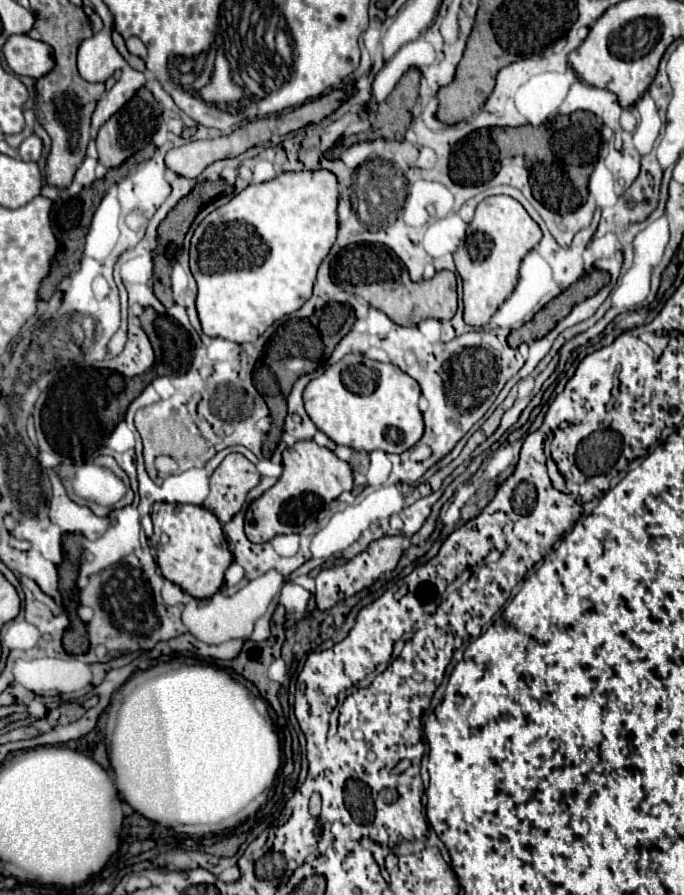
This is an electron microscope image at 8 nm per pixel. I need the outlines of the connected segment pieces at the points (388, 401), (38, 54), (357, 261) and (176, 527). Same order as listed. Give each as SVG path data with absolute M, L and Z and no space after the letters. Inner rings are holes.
M359 353L345 355L339 363L331 365L323 375L311 379L303 391L305 411L319 431L323 431L337 445L347 445L367 453L375 449L381 449L385 453L403 453L421 439L423 417L417 405L419 397L421 397L419 383L407 373L403 373L397 365L371 361Z
M11 35L1 47L9 69L17 76L39 79L53 69L53 55L47 43L35 41L29 35Z
M351 245L337 253L331 261L331 279L343 291L363 297L369 305L383 311L397 325L417 325L421 319L451 319L457 311L455 275L451 271L439 271L429 281L413 283L405 267L393 265L393 251L385 245Z
M155 503L151 519L155 527L157 565L163 577L179 585L185 593L189 593L195 599L213 597L221 589L225 569L233 561L219 519L205 507L179 503Z

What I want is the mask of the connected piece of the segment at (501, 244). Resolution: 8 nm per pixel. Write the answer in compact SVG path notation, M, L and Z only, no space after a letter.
M493 195L483 199L475 217L469 223L469 233L463 245L455 251L455 267L463 279L465 323L483 327L499 305L513 293L519 278L523 257L541 241L539 225L529 217L519 201L507 195Z

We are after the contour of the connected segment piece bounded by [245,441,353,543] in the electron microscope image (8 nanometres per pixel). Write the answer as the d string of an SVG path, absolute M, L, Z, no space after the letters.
M297 441L283 451L283 475L249 505L245 515L245 533L253 543L265 543L281 533L301 533L323 509L327 509L343 491L351 491L353 477L349 463L341 461L333 451L319 447L315 441Z

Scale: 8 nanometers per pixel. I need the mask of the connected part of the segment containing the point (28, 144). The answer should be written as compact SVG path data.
M29 135L19 145L19 155L21 155L23 161L39 161L41 151L43 151L43 143L41 143L41 139L37 135Z

